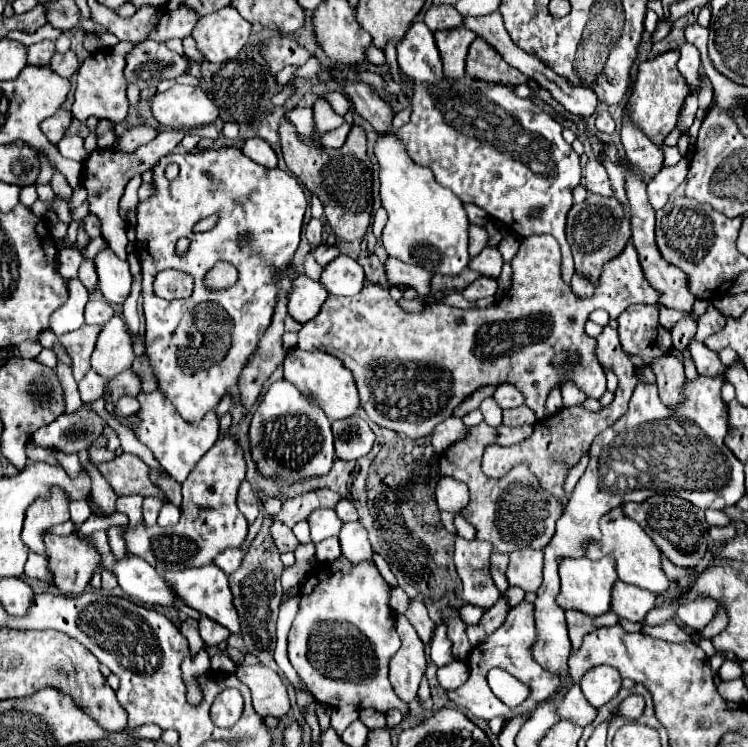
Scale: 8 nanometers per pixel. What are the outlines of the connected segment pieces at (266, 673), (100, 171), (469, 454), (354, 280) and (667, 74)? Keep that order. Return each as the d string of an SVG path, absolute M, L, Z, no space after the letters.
M258 663L239 666L235 674L244 685L250 687L254 711L260 717L266 717L266 715L282 717L290 711L290 699L286 693L286 685L282 683L276 671Z
M160 131L158 137L154 137L150 143L138 147L132 155L122 153L122 151L114 151L114 149L106 149L106 151L94 151L86 161L84 161L84 169L82 169L82 185L88 191L88 201L90 201L90 213L98 215L102 219L102 237L108 241L110 249L122 259L128 259L128 239L126 239L126 221L120 217L118 213L118 201L124 193L126 183L132 179L134 173L144 173L146 169L152 169L160 157L168 155L186 135L188 131Z
M482 421L480 425L470 427L464 439L452 443L440 455L440 471L466 483L470 489L470 501L462 509L462 517L476 529L476 539L492 543L494 549L500 553L510 553L528 547L532 549L546 547L546 543L550 543L554 535L556 521L562 515L562 505L558 505L554 495L550 495L540 487L538 479L534 479L534 475L528 471L526 465L514 467L504 479L490 479L480 471L480 459L486 445L513 445L526 439L530 433L532 425L490 427Z
M338 255L324 267L320 283L332 295L356 295L364 285L364 271L352 257Z
M668 51L652 61L644 61L638 67L638 77L632 87L632 95L626 105L626 115L628 119L646 135L650 141L658 147L662 147L664 139L672 133L676 127L676 119L680 113L680 107L688 95L686 81L682 79L676 63L678 63L678 51Z

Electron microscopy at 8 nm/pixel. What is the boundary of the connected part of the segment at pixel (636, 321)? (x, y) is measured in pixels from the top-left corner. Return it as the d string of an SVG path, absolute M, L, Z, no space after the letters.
M634 305L618 317L618 335L624 351L642 355L646 365L656 357L666 355L672 341L670 331L658 323L658 309L654 305Z

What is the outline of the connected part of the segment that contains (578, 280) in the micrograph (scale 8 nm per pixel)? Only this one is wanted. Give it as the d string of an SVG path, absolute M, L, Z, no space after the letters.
M574 275L574 277L572 277L570 287L572 287L574 295L578 295L580 299L588 299L588 297L592 297L592 295L594 295L594 287L592 287L590 283L586 283L580 275Z

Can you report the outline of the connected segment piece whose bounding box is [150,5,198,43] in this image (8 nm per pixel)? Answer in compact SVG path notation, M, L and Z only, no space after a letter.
M186 5L182 7L176 7L174 11L168 11L160 25L158 25L158 31L154 31L154 35L150 35L150 39L154 41L168 41L172 37L178 37L178 39L184 39L192 33L192 27L198 23L198 15L194 13L194 9L188 9Z

